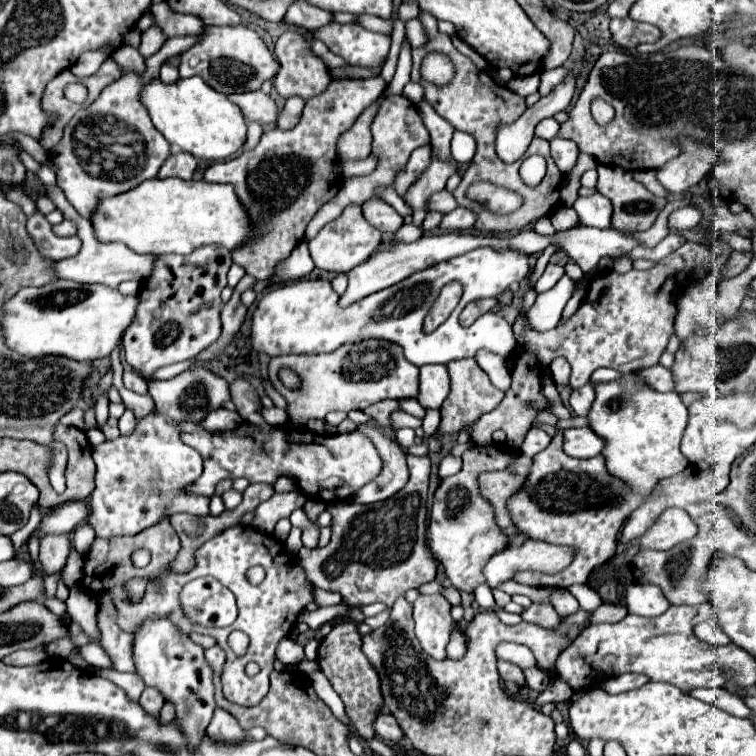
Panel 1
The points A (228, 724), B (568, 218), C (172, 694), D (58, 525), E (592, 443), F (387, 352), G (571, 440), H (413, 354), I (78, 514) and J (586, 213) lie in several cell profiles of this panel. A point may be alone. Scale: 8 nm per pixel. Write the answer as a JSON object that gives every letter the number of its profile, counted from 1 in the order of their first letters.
{"A":1,"B":2,"C":3,"D":4,"E":5,"F":6,"G":5,"H":7,"I":4,"J":8}

